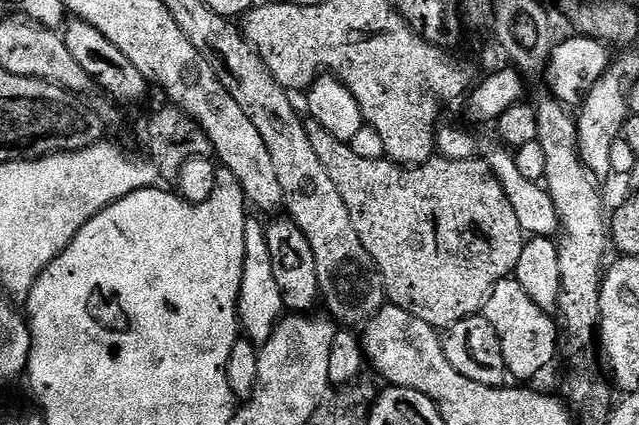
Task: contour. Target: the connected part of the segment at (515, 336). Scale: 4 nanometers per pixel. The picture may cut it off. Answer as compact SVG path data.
M517 278L501 279L490 290L484 314L492 329L496 329L496 337L500 337L507 372L513 378L514 375L518 378L515 380L530 381L526 379L536 378L553 361L558 351L558 339L560 343L559 324L547 312L542 311L540 305L528 297L528 293L524 293L524 285L520 285Z

